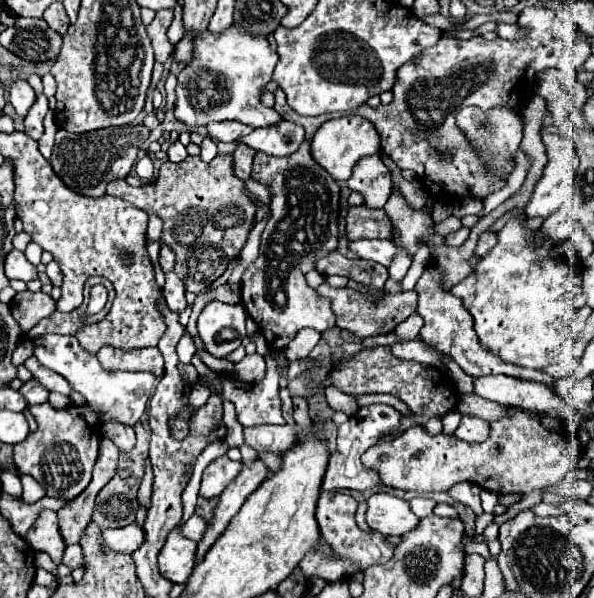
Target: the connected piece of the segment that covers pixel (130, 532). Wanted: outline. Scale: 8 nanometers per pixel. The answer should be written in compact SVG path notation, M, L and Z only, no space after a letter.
M130 524L126 528L106 528L102 530L102 542L110 550L132 554L142 544L142 528L136 524Z

